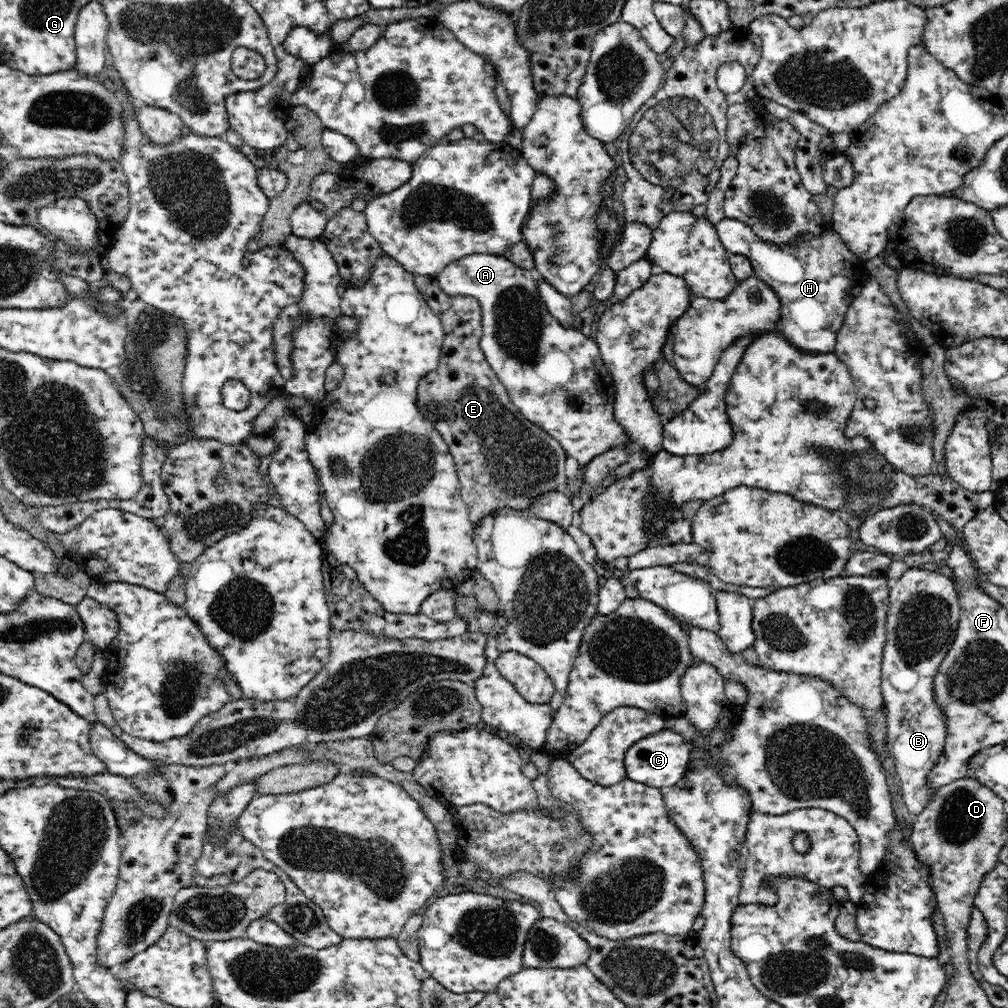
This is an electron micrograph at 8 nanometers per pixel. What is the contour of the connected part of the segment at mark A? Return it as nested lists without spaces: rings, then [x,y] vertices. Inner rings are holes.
[[[470,254],[451,262],[436,277],[446,294],[468,295],[478,300],[483,314],[480,350],[505,386],[514,406],[530,422],[555,438],[567,456],[572,456],[584,466],[602,453],[612,448],[623,448],[629,443],[630,436],[616,422],[613,413],[615,386],[608,367],[600,358],[599,346],[594,339],[576,328],[564,326],[550,314],[538,292],[535,271],[516,266],[503,255]]]

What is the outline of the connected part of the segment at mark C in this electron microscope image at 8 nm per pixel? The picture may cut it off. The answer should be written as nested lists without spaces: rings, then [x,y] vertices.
[[[668,728],[640,739],[630,746],[624,755],[627,778],[661,790],[664,787],[674,786],[689,767],[691,748],[691,743],[686,741],[681,734]]]

